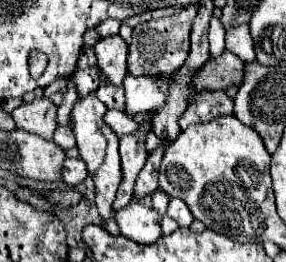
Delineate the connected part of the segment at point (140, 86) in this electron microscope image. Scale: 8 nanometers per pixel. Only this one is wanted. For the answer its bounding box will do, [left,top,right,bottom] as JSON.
[122,74,170,114]

